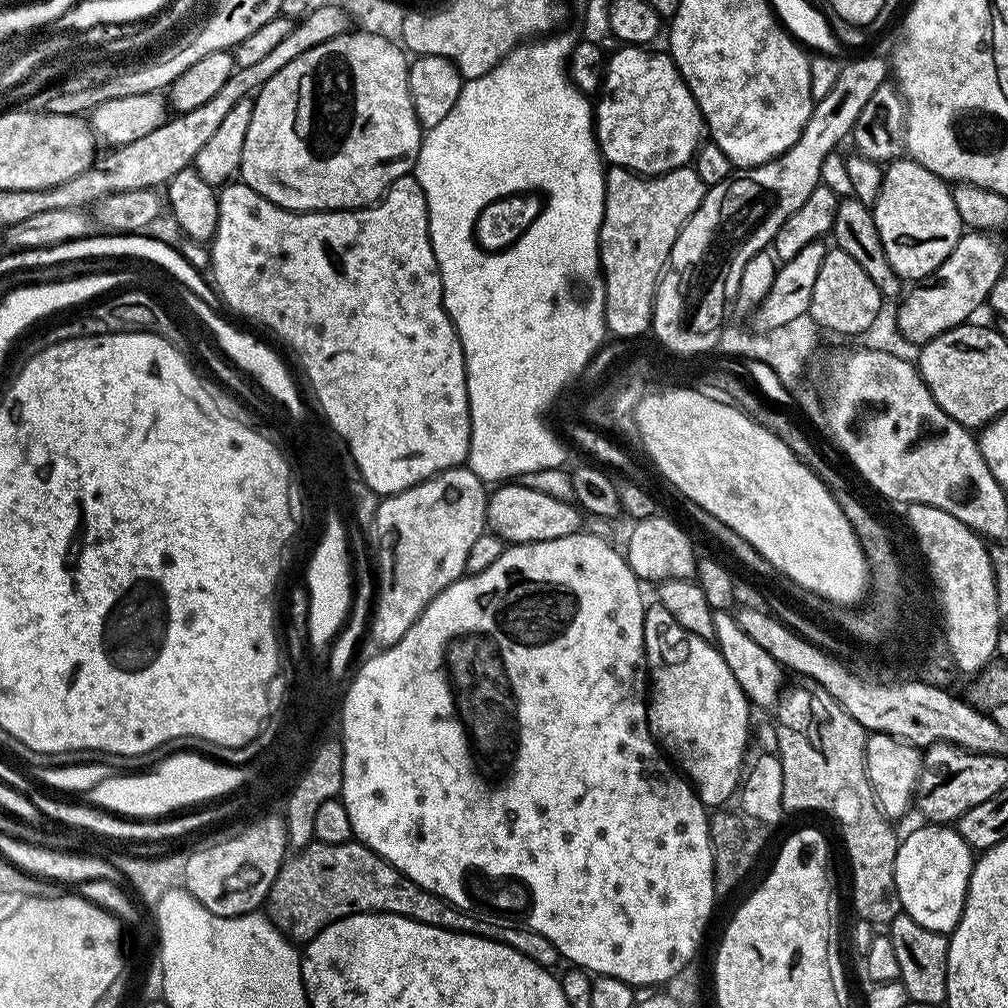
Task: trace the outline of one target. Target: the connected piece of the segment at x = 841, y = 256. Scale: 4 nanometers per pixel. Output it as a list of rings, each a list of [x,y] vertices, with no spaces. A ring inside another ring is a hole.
[[[833,247],[828,251],[822,262],[822,270],[818,270],[818,278],[814,282],[814,298],[810,298],[808,307],[808,314],[814,322],[821,329],[829,328],[832,332],[856,338],[874,321],[881,305],[881,294],[862,266],[840,248]]]

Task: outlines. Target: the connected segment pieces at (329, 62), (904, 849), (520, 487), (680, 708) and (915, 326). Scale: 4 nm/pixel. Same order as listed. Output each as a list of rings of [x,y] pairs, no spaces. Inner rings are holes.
[[[347,30],[299,54],[255,93],[239,179],[290,212],[351,210],[376,203],[393,182],[415,169],[420,153],[422,125],[410,98],[409,63],[399,43],[363,30]]]
[[[948,824],[923,825],[900,840],[894,862],[894,882],[903,915],[914,918],[926,930],[950,934],[962,918],[968,883],[974,863],[974,849],[955,827]]]
[[[522,482],[501,483],[488,497],[487,527],[509,545],[566,538],[581,531],[580,516],[581,509],[575,503],[538,494],[538,490],[530,490]]]
[[[652,602],[644,609],[644,657],[648,659],[648,729],[656,743],[674,761],[675,767],[696,789],[696,797],[709,810],[720,810],[728,799],[737,795],[746,768],[744,751],[748,748],[748,695],[738,686],[738,678],[730,674],[726,658],[712,640],[698,638],[690,630],[682,630],[666,606]]]
[[[980,230],[965,231],[956,248],[938,266],[931,279],[909,287],[912,289],[908,297],[899,301],[897,310],[898,326],[907,340],[919,346],[924,345],[943,332],[969,323],[974,317],[972,315],[988,304],[988,295],[1006,272],[1004,252],[992,236],[995,235]]]

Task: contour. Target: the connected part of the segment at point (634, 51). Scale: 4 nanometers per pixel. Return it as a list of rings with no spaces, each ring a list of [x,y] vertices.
[[[620,46],[617,47],[617,52],[607,57],[604,66],[604,82],[598,93],[598,99],[594,104],[594,123],[596,125],[596,141],[600,147],[601,157],[609,165],[617,168],[626,168],[630,172],[635,172],[642,176],[661,176],[664,172],[669,172],[675,168],[683,168],[693,163],[696,151],[700,149],[702,141],[706,136],[706,129],[704,127],[704,119],[698,110],[698,106],[694,102],[694,98],[690,94],[690,90],[686,86],[686,82],[682,78],[682,74],[676,69],[676,60],[673,59],[667,51],[648,52],[647,47],[644,46]]]

